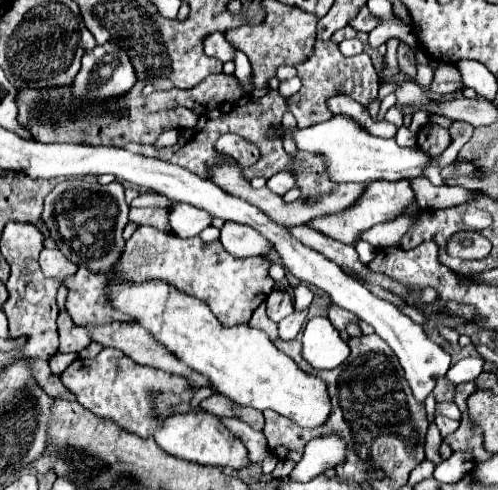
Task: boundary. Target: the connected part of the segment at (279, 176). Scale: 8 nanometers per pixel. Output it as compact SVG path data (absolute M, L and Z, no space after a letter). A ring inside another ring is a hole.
M280 171L274 177L268 179L268 187L270 191L284 195L288 189L292 189L296 185L296 173L294 171Z

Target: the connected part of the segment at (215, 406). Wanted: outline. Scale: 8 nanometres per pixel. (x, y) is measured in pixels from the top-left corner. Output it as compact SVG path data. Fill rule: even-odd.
M210 395L208 399L204 399L200 403L200 407L212 415L218 415L218 417L230 417L230 399L226 399L224 395Z

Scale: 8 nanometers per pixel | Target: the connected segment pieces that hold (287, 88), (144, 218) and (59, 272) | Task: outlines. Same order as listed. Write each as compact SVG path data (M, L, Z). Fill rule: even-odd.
M292 77L292 79L286 79L286 81L280 81L280 87L278 87L278 93L284 97L284 99L290 99L298 89L300 89L300 79L298 77Z
M130 209L130 221L136 225L154 225L156 229L170 231L168 209Z
M44 249L40 253L40 267L48 277L56 277L56 279L66 279L68 275L74 275L78 271L78 265L72 263L68 257L62 255L62 251L58 249Z

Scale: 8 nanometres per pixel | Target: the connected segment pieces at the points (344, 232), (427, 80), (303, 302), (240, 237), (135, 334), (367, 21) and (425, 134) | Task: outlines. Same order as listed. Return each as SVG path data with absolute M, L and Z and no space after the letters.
M406 179L402 181L382 181L382 183L370 183L366 185L364 193L360 195L360 199L348 207L346 211L340 211L336 215L326 215L326 217L316 217L312 221L308 221L306 225L328 235L330 239L336 239L336 241L342 241L346 245L356 245L358 243L358 235L362 235L362 231L378 225L378 223L386 223L394 217L398 217L410 203L414 201L414 191L410 187L410 183Z
M422 64L417 66L416 83L421 87L427 87L433 80L434 70L431 67L423 67Z
M298 285L294 287L294 307L300 309L300 307L308 307L314 299L314 293L306 287L306 285Z
M226 221L224 227L220 229L220 243L234 257L266 255L272 249L270 241L262 239L258 231L254 231L252 227L234 223L234 221Z
M108 323L108 325L94 325L94 327L86 327L90 331L90 335L94 335L94 341L104 345L104 347L114 347L118 351L122 351L124 355L128 355L130 359L134 359L136 363L140 365L148 365L148 367L154 367L154 369L162 369L170 375L180 375L180 377L186 377L188 383L194 387L194 389L200 389L200 387L212 387L212 383L208 381L206 375L198 373L198 371L192 371L188 365L184 365L182 361L176 359L174 353L170 353L162 343L158 343L154 339L154 335L150 335L150 331L146 331L144 327L138 327L138 325L130 325L130 323Z
M364 5L364 7L358 11L358 15L350 19L350 23L348 23L348 25L350 25L350 27L354 27L356 31L370 33L376 25L380 25L380 19L378 19L376 15L372 15L372 13L368 11L368 7Z
M428 123L418 131L418 147L428 155L440 155L448 145L450 145L450 133L440 125Z

